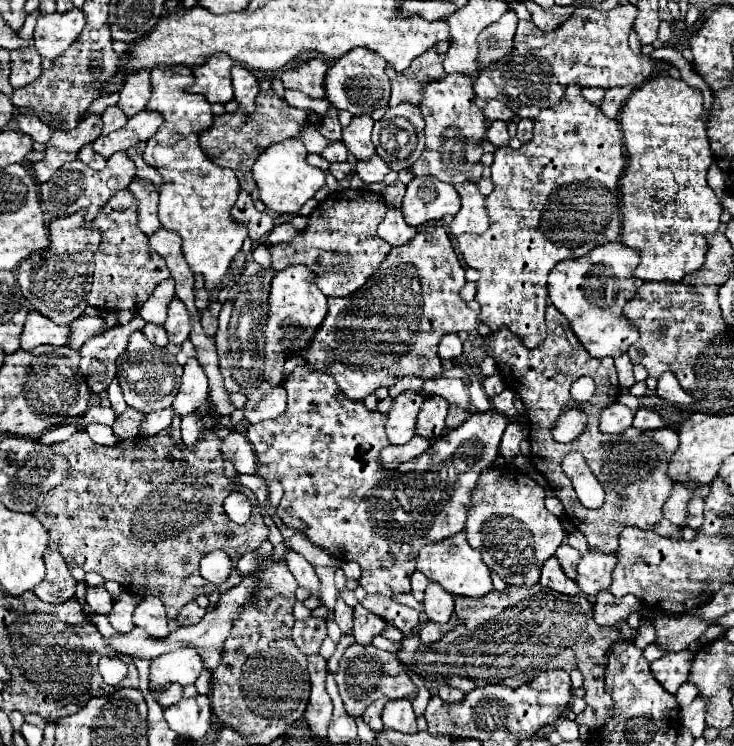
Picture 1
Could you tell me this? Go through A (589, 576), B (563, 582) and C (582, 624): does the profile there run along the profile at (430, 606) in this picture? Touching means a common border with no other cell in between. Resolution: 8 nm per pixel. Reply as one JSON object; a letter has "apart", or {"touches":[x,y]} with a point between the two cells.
{"A":"apart","B":"apart","C":{"touches":[454,604]}}

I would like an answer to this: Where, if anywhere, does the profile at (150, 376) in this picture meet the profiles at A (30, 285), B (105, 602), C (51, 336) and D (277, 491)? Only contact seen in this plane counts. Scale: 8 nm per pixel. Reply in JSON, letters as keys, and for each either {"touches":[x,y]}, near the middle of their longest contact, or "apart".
{"A":"apart","B":"apart","C":"apart","D":"apart"}

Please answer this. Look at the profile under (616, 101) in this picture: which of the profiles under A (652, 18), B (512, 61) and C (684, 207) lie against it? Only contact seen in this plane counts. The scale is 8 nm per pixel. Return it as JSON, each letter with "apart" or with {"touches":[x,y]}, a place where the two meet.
{"A":"apart","B":{"touches":[621,85]},"C":{"touches":[624,103]}}

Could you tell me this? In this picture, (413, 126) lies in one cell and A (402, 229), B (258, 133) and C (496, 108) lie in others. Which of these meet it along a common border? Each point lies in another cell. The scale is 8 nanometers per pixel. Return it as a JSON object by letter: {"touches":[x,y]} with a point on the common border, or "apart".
{"A":"apart","B":"apart","C":"apart"}

